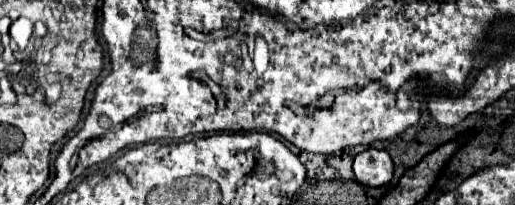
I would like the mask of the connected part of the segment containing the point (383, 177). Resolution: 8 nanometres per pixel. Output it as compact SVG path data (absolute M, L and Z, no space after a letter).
M366 149L354 159L354 175L364 187L382 187L390 183L394 163L386 151Z

